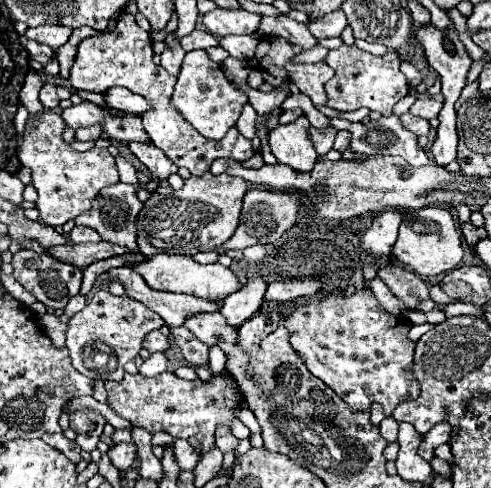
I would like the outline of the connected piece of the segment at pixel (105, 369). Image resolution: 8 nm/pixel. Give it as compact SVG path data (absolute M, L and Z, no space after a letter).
M98 290L88 298L84 310L68 320L66 348L70 350L72 366L92 380L122 380L124 364L138 356L144 336L162 324L164 320L156 312L130 300L130 296L114 296Z

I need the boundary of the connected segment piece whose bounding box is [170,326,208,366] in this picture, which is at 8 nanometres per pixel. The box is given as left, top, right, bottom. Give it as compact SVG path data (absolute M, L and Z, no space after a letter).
M178 326L178 328L170 328L170 332L172 332L174 340L178 342L188 364L200 366L200 364L208 362L208 346L202 344L190 330L186 330L184 326Z

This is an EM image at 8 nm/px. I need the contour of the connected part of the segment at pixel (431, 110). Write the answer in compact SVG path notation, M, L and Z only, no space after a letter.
M416 100L412 104L412 108L410 108L410 114L426 118L426 120L432 120L432 118L438 118L440 108L442 108L442 102L436 102L436 100Z

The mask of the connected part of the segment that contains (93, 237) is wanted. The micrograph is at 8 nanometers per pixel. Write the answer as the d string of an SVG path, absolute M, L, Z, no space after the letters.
M74 226L74 230L68 234L68 238L78 244L78 242L100 242L102 238L98 236L98 232L86 228L86 226Z

